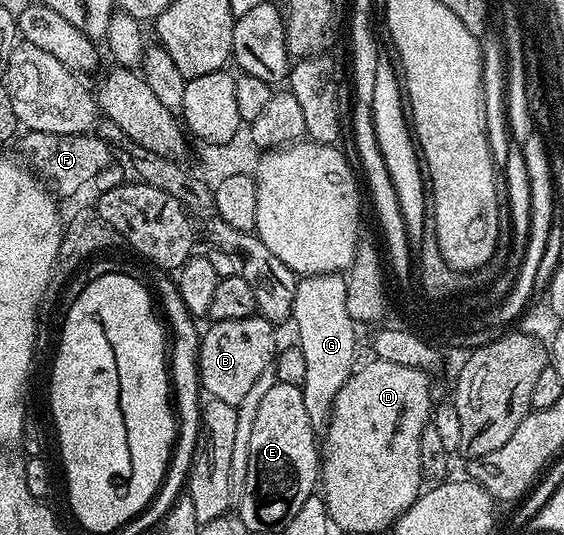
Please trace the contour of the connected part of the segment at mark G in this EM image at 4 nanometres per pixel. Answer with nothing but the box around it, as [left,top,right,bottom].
[291,272,357,432]

